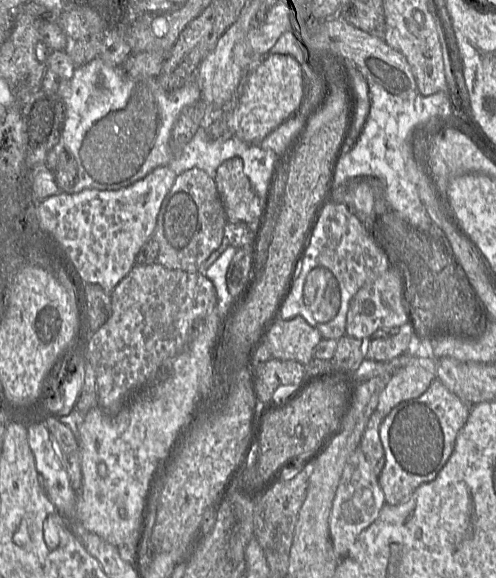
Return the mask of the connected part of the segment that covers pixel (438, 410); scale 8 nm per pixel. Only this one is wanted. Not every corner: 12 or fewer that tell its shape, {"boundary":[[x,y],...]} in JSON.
{"boundary":[[436,378],[383,419],[386,505],[451,456],[469,404]]}

